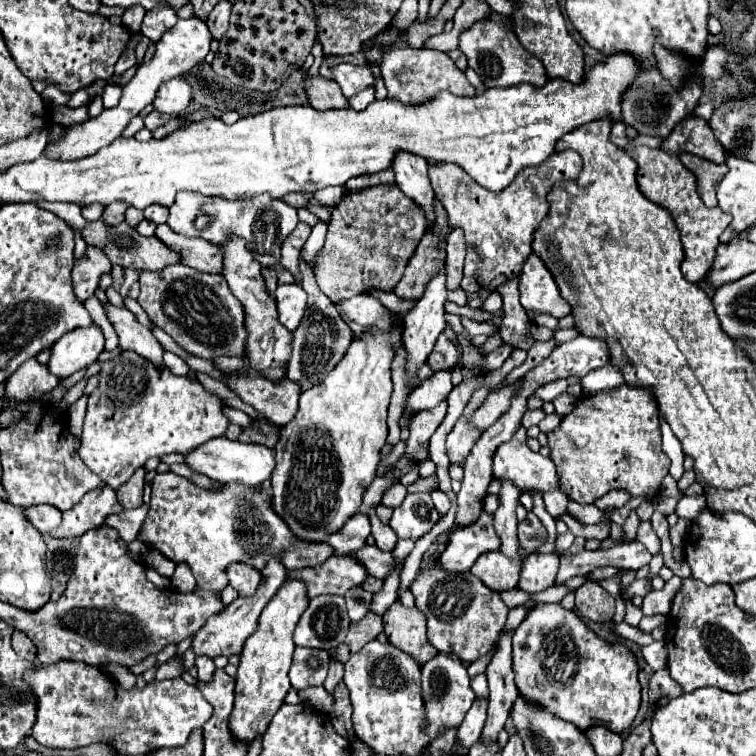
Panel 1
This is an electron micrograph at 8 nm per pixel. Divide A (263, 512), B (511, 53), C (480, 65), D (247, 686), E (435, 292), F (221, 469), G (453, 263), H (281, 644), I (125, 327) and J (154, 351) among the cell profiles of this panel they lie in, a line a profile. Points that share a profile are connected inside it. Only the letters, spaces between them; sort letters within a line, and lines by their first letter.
A
B C
D H
E
F
G
I J

